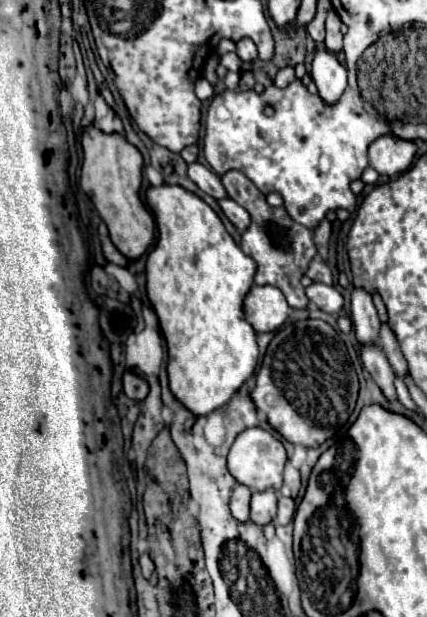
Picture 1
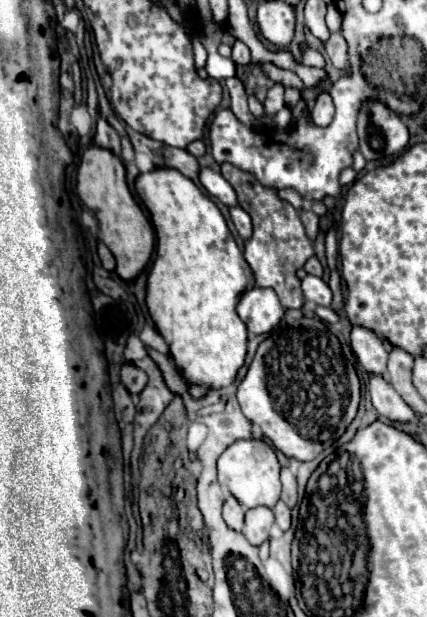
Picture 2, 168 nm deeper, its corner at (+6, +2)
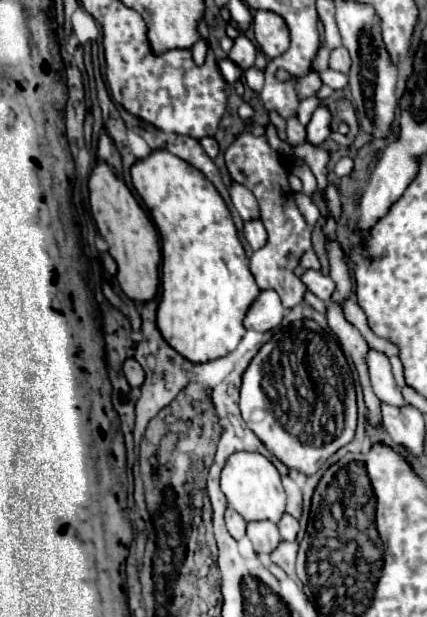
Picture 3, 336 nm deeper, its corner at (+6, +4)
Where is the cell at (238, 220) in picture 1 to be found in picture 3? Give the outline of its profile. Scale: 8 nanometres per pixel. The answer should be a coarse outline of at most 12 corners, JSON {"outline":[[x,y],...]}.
{"outline":[[260,220],[244,224],[244,236],[252,250],[266,244],[266,230]]}

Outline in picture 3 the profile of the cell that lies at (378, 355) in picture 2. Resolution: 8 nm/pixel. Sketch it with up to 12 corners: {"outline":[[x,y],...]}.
{"outline":[[370,350],[374,394],[384,404],[406,406],[388,358]]}

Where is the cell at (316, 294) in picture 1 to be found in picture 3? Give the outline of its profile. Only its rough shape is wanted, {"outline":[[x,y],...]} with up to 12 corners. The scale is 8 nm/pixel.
{"outline":[[306,270],[302,282],[324,302],[336,288],[332,278]]}

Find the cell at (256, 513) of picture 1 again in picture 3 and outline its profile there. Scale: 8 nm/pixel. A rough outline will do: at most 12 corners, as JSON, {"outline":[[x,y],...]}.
{"outline":[[250,522],[248,538],[258,554],[280,544],[274,522]]}

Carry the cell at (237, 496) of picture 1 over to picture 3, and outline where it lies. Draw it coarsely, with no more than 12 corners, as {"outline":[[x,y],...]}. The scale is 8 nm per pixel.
{"outline":[[226,508],[226,528],[236,540],[246,534],[246,522]]}

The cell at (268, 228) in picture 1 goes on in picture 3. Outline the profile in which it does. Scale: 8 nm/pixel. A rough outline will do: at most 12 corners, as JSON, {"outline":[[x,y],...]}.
{"outline":[[244,132],[224,154],[252,190],[268,232],[250,258],[260,290],[284,308],[304,300],[294,274],[312,248],[288,164],[266,136]]}

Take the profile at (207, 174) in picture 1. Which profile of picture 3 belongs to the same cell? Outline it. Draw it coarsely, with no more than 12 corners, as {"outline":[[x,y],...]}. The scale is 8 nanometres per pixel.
{"outline":[[232,182],[230,196],[244,222],[260,218],[248,188]]}

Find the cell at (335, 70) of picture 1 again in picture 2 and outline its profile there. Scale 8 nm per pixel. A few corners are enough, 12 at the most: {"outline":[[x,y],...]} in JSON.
{"outline":[[320,92],[310,118],[316,126],[328,126],[334,118],[334,102]]}

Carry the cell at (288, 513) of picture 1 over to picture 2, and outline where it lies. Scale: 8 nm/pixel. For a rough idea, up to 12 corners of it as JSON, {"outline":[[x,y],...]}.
{"outline":[[280,500],[272,508],[276,524],[290,528],[290,508]]}

